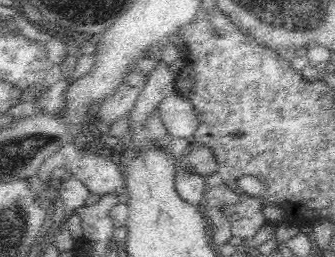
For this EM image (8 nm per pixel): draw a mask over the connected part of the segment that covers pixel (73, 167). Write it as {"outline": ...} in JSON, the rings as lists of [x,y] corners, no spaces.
{"outline":[[[69,143],[52,154],[36,172],[45,180],[55,168],[65,168],[67,176],[73,176],[81,181],[93,194],[118,192],[121,204],[128,204],[129,193],[123,187],[123,177],[117,169],[115,158],[99,158],[97,154],[87,154],[87,150],[79,148],[75,143]]]}

